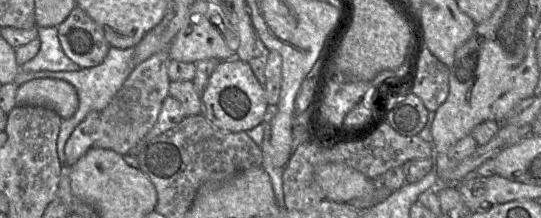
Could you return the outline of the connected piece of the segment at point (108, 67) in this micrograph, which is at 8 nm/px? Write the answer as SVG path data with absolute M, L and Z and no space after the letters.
M110 47L109 52L103 62L97 66L80 69L78 71L68 71L59 73L45 73L45 76L35 77L24 83L39 78L54 78L64 80L73 85L77 91L79 105L75 114L68 118L62 119L59 135L57 138L57 154L59 161L66 164L64 147L73 130L83 121L86 115L91 111L101 112L113 98L113 96L122 87L131 71L135 67L133 62L134 47L118 49Z

